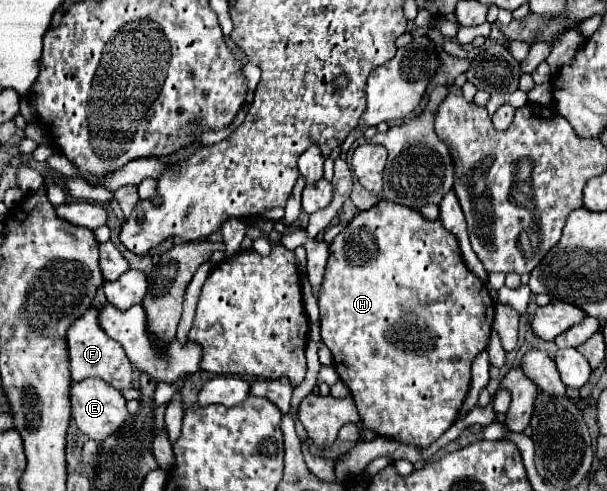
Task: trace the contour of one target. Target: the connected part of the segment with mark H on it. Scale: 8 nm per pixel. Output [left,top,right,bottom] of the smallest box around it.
[319,201,495,447]

